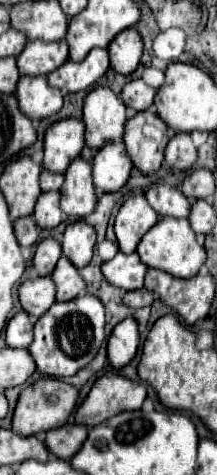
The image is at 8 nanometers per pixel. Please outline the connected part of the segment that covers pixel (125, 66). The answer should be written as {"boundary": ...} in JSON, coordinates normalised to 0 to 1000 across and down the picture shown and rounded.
{"boundary":[[[627,57],[571,61],[516,82],[516,145],[553,158],[599,158],[627,149],[654,124],[654,78]]]}

